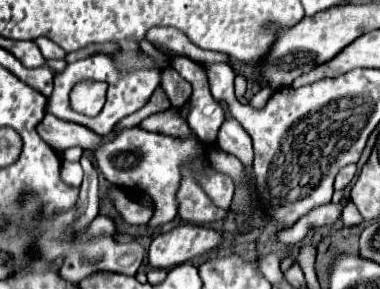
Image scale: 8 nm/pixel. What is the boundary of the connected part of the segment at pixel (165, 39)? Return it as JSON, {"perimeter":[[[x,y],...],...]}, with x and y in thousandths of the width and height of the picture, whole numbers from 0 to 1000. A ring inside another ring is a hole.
{"perimeter":[[[400,93],[384,114],[384,135],[395,149],[416,149],[432,156],[463,183],[489,183],[505,211],[542,211],[542,218],[595,218],[600,190],[595,183],[568,183],[568,176],[537,176],[526,163],[516,163],[479,107],[458,100],[458,93]]]}

